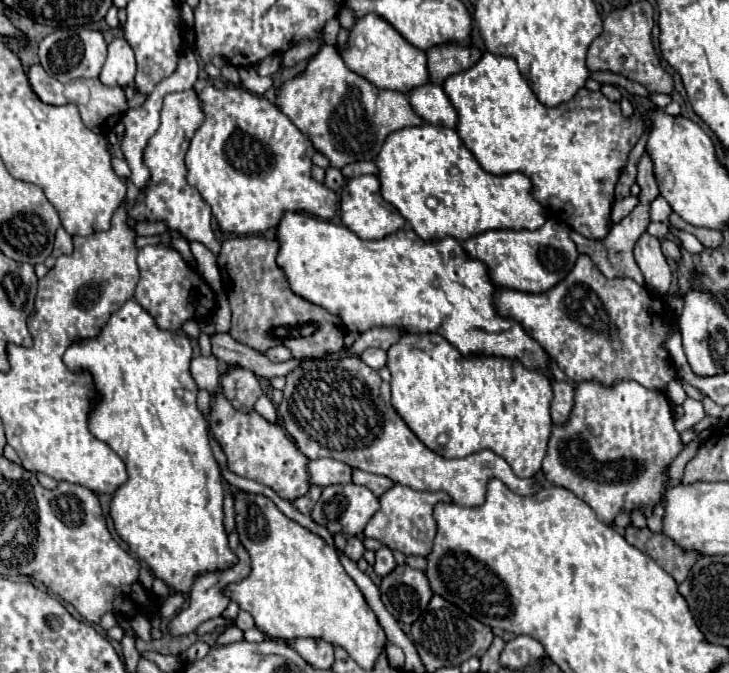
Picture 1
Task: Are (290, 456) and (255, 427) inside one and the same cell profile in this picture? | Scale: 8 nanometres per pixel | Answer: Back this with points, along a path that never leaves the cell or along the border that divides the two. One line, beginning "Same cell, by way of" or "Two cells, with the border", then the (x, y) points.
Same cell, by way of (274, 438)

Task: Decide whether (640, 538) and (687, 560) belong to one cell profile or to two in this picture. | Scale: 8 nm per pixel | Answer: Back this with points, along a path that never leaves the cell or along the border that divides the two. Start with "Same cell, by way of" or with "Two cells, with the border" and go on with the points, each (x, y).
Same cell, by way of (661, 555)

